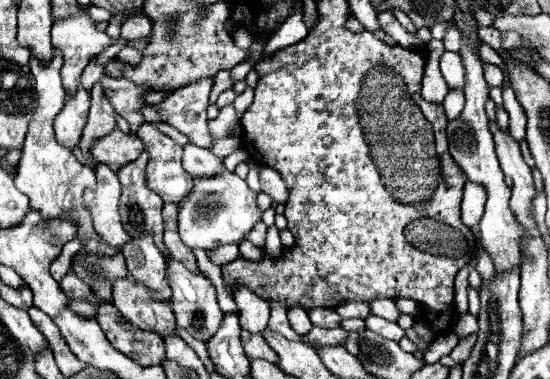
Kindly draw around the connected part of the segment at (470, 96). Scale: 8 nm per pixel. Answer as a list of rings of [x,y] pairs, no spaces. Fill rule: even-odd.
[[[462,37],[462,49],[460,49],[460,57],[466,69],[466,87],[464,87],[464,95],[466,95],[466,107],[462,111],[462,115],[454,121],[448,123],[446,135],[448,135],[448,145],[450,145],[450,155],[456,161],[456,165],[462,169],[462,173],[466,175],[468,181],[480,183],[486,193],[488,193],[488,201],[486,201],[486,211],[478,223],[480,227],[480,239],[484,249],[490,253],[496,271],[508,271],[516,265],[522,263],[522,255],[520,255],[520,243],[522,243],[522,235],[526,233],[514,219],[510,207],[508,207],[508,199],[511,197],[511,188],[506,185],[502,169],[498,165],[498,157],[494,151],[494,139],[488,127],[488,117],[484,111],[484,103],[488,101],[488,93],[490,87],[484,81],[484,71],[482,71],[482,63],[478,59],[478,55],[474,53],[470,41],[466,37]]]

